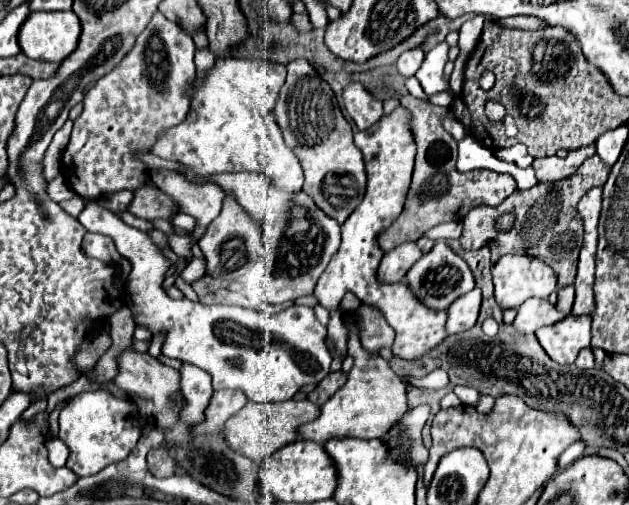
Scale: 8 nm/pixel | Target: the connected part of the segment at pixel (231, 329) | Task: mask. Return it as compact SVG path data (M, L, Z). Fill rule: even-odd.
M92 201L78 219L88 231L112 237L116 249L132 261L126 293L134 321L146 325L152 333L164 329L166 341L162 353L210 373L214 389L242 389L246 397L256 403L284 401L292 399L302 385L320 383L330 373L332 357L326 347L326 327L316 319L312 307L290 305L280 313L262 315L244 307L170 299L160 287L166 259L158 259L162 255L158 255L156 245L144 231L128 227L116 213L96 201Z

